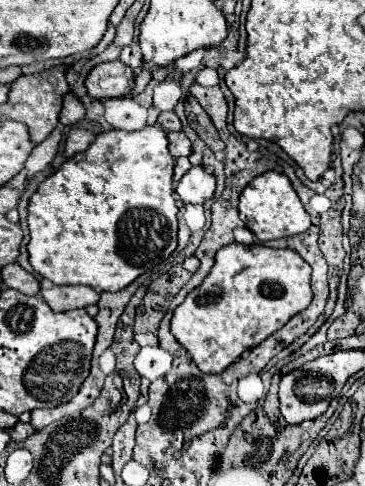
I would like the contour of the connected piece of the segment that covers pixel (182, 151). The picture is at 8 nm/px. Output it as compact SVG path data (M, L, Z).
M169 131L167 139L169 139L169 153L173 157L191 155L191 141L187 139L187 135L183 131Z

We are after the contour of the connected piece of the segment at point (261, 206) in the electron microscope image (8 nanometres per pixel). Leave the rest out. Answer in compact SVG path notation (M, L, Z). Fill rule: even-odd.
M267 171L267 173L255 177L243 189L243 193L239 197L239 217L259 241L293 237L293 235L307 231L307 227L311 227L311 219L309 219L305 207L301 205L295 189L291 187L291 181L287 179L287 175L277 173L277 171Z

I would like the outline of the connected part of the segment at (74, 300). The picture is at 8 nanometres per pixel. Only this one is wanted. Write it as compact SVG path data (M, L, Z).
M53 285L51 289L41 289L41 297L53 311L79 309L99 301L99 293L87 285Z

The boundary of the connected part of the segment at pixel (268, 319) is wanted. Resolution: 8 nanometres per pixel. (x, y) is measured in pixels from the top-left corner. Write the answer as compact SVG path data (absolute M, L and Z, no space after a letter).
M231 243L217 251L215 265L199 287L195 287L185 301L173 311L171 333L187 349L195 365L203 373L223 373L243 351L257 347L277 329L281 329L293 315L311 303L311 267L293 249L271 249L261 243L239 245Z

